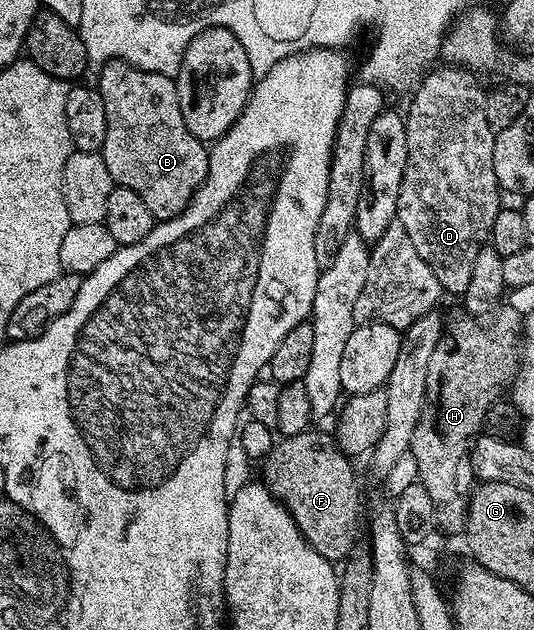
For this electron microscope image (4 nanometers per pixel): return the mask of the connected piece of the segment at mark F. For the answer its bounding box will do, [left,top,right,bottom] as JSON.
[261,428,358,564]

